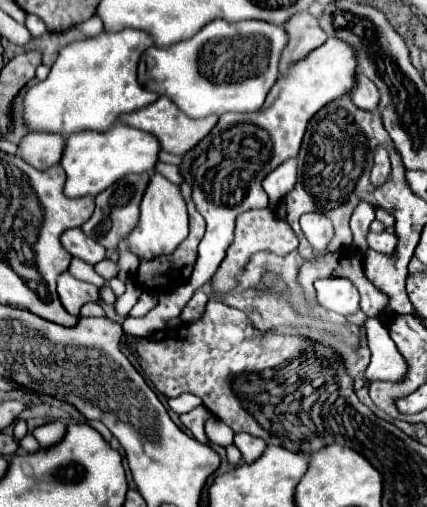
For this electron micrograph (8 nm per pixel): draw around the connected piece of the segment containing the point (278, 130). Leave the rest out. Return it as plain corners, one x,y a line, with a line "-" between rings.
330,37
322,47
314,49
306,59
294,63
288,71
286,77
280,77
278,81
282,81
282,85
276,85
276,87
282,87
278,99
268,107
268,109
260,109
260,111
254,111
254,113
224,113
220,117
220,121
216,123
216,127
212,129
212,133
208,137
204,137
192,151
188,151
182,159
182,165
180,165
180,171
182,171
182,177
186,183
192,185
192,197
194,197
194,203
198,207
198,211
202,213
202,217
206,219
206,233
198,245
198,261
194,265
194,271
190,275
190,279
186,283
182,283
178,289
170,291
170,293
164,293
160,295
160,301
158,305
144,317
140,319
134,319
134,317
126,317
122,327
126,333
130,335
136,335
136,337
148,337
152,335
154,331
160,331
166,327
166,321
172,319
172,317
178,317
180,311
184,309
184,305
190,301
190,297
194,295
196,289
200,289
218,269
220,261
224,259
224,253
228,249
228,245
232,243
234,239
234,223
236,223
236,217
244,211
250,211
250,209
262,209
268,205
268,197
262,189
262,181
264,177
276,169
276,165
284,163
286,159
290,157
296,157
298,151
300,151
300,145
302,145
302,137
306,133
306,125
308,121
328,103
340,99
342,95
350,95
354,85
356,85
356,53
354,49
346,43
346,41
340,41
338,37

